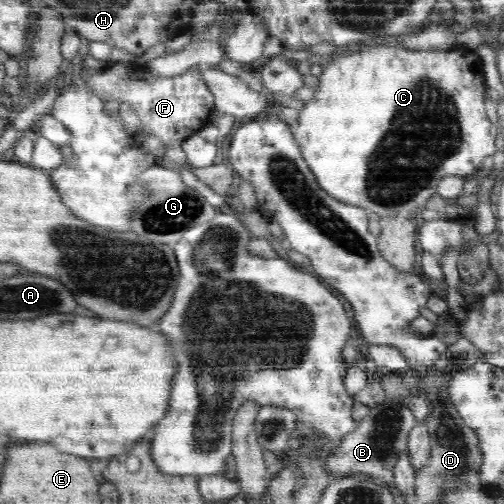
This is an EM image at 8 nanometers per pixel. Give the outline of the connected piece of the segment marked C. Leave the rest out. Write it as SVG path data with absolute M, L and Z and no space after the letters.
M401 36L390 37L384 42L373 45L358 43L361 47L358 52L342 54L338 58L333 58L327 66L322 66L323 71L319 76L320 86L315 88L314 98L304 103L303 108L299 111L299 125L293 129L302 157L310 167L310 171L314 173L318 185L324 191L330 192L328 195L332 195L338 201L368 210L368 214L378 214L380 218L395 217L396 215L408 217L408 212L423 206L425 202L437 194L439 180L442 180L444 176L466 177L476 174L480 171L483 159L493 156L497 151L496 138L498 138L500 130L492 124L486 115L484 93L488 86L482 62L475 52L459 46L447 50L405 50L401 48L399 40L401 40Z

